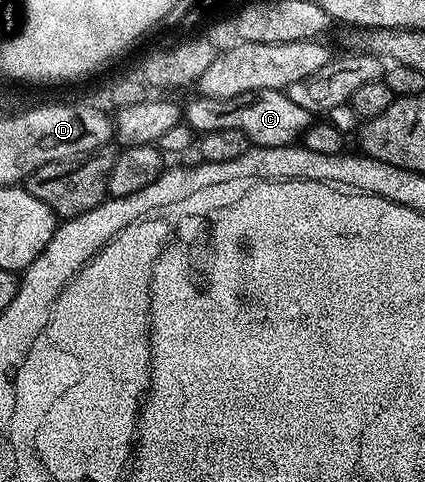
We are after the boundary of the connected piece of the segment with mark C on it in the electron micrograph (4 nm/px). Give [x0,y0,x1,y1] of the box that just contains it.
[183,90,311,148]

